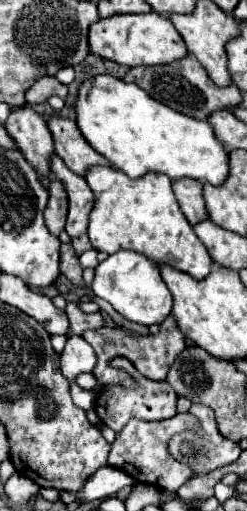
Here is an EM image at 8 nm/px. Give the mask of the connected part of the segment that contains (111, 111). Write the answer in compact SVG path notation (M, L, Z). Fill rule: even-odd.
M99 74L93 80L87 78L79 86L75 102L75 122L83 138L91 144L91 148L105 156L115 170L125 172L129 178L139 178L147 172L163 172L171 180L189 176L201 182L211 182L213 186L223 184L223 180L227 178L227 150L217 142L213 128L205 120L187 118L185 114L179 114L169 106L163 106L161 102L153 100L147 92L143 92L137 84L129 84L117 76Z

